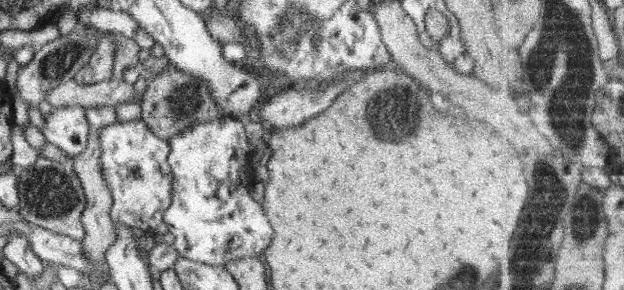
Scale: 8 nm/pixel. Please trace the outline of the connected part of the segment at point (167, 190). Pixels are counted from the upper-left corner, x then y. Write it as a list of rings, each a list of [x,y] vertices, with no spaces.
[[[143,119],[126,124],[114,122],[98,129],[102,174],[113,198],[111,219],[126,226],[141,227],[160,239],[168,233],[163,214],[172,202],[172,171],[167,161],[170,145],[154,135]]]

